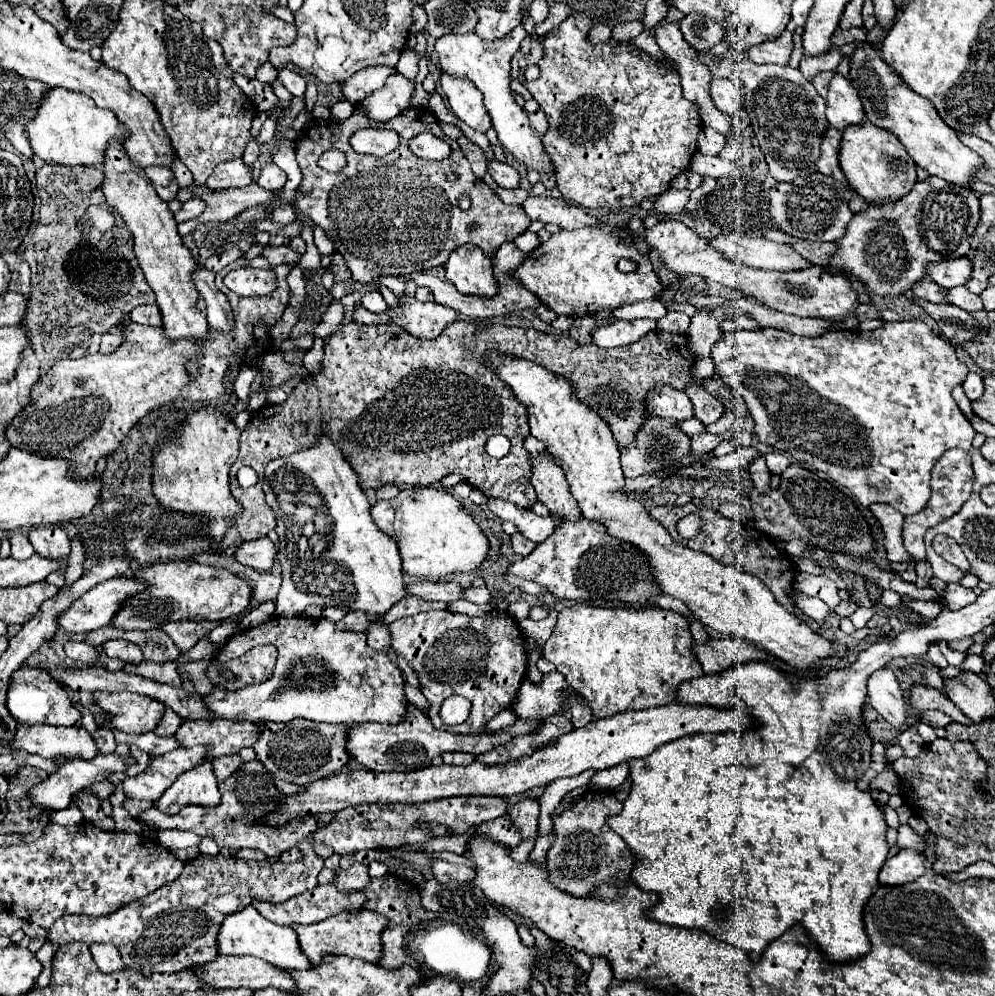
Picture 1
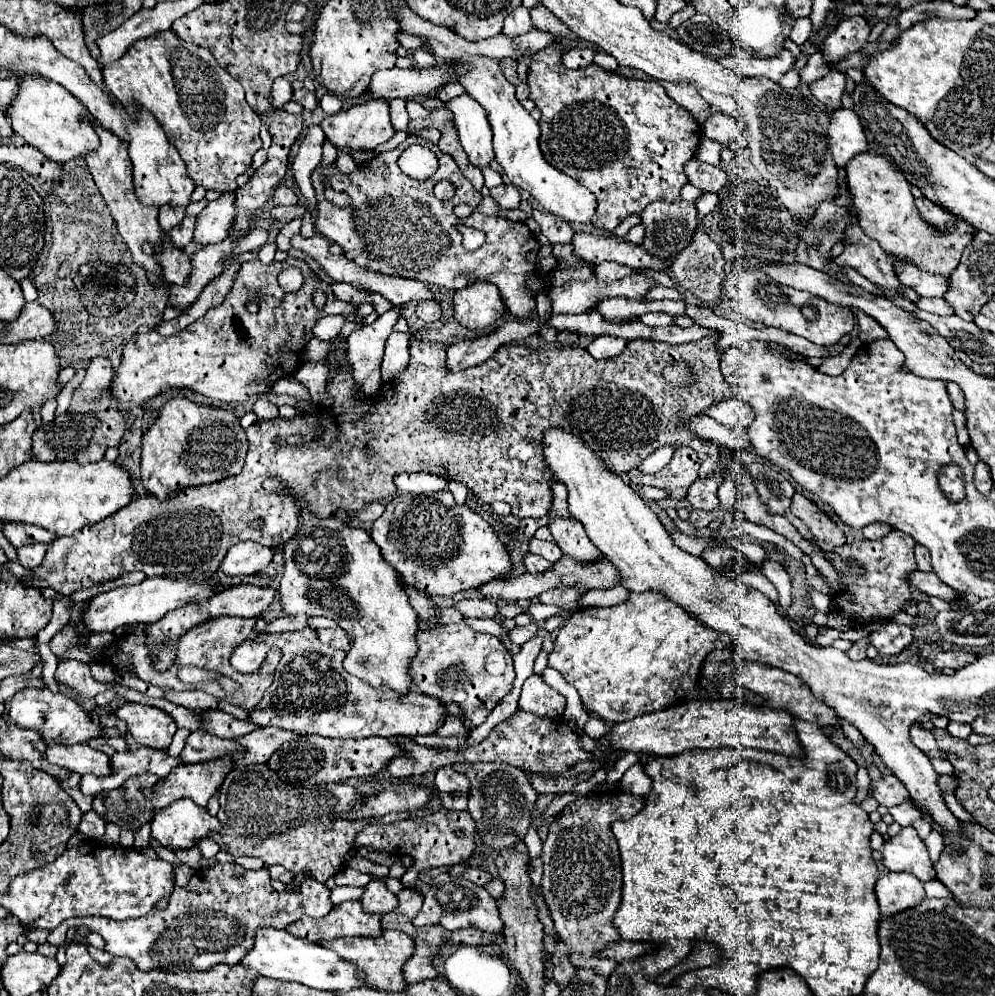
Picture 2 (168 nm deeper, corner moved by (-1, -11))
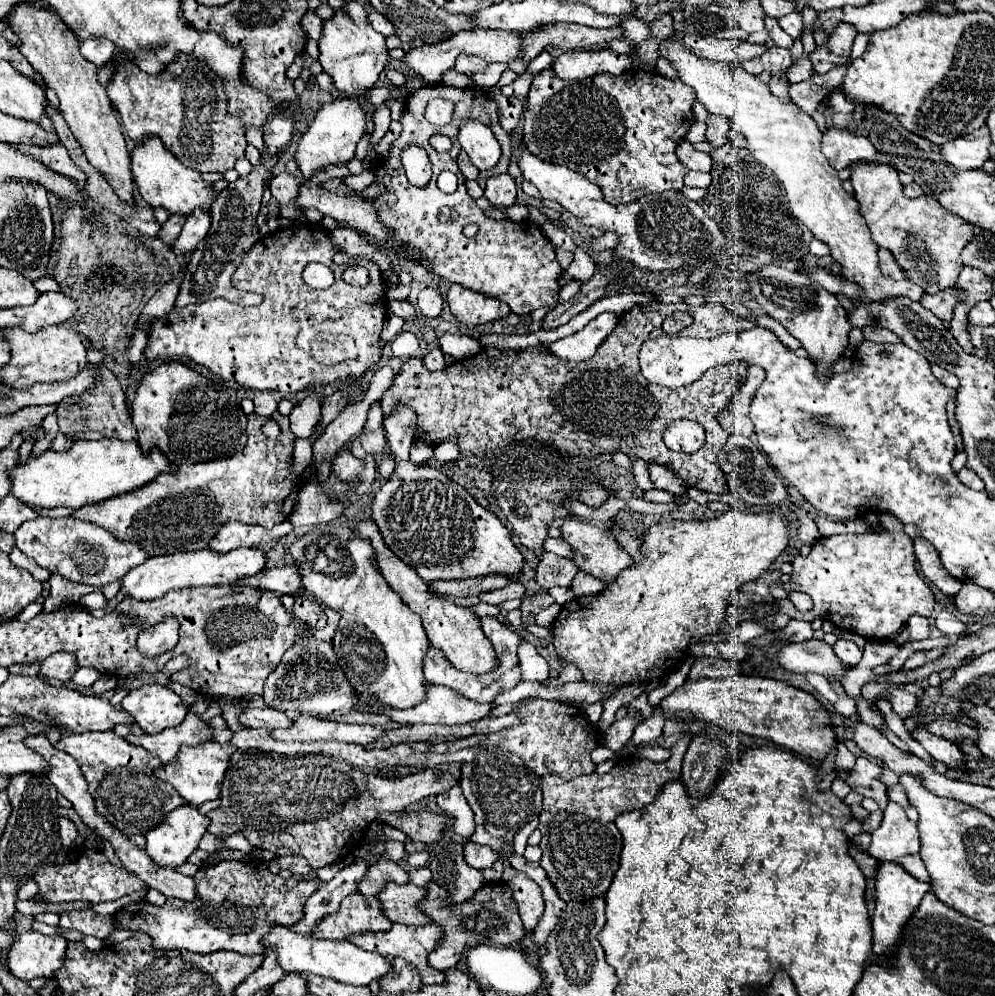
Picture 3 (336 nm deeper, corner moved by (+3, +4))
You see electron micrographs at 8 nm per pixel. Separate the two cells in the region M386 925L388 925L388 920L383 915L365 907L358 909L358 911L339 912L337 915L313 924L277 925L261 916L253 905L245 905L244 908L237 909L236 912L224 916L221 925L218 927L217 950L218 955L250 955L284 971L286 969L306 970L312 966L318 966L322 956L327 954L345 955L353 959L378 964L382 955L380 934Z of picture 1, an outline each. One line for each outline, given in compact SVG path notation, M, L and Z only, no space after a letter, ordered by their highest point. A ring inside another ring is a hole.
M245 905L236 912L225 915L217 934L218 955L250 955L264 960L274 967L306 970L312 967L305 955L300 952L298 936L290 925L277 925L261 916L253 905Z
M364 907L358 911L339 912L337 915L313 924L294 923L290 926L298 936L302 955L306 956L312 966L318 966L322 956L327 954L345 955L378 964L382 955L380 934L386 925L388 925L388 920L383 915Z

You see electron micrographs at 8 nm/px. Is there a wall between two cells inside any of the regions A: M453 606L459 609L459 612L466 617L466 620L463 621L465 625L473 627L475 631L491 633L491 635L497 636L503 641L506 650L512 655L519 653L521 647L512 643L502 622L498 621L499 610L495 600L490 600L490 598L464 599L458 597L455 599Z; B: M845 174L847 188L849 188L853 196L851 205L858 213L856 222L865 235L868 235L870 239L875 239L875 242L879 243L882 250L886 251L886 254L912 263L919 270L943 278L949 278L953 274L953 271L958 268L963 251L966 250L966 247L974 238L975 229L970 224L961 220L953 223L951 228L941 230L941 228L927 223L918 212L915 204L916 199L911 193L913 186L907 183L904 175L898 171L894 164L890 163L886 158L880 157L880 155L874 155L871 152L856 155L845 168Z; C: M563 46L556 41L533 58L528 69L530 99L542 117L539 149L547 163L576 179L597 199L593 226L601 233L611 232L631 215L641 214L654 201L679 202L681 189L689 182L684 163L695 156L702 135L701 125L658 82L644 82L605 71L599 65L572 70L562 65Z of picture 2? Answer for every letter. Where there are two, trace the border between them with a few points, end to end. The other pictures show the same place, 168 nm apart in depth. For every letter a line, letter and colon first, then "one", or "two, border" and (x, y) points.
A: two, border (466, 618), (487, 617), (497, 620)
B: one
C: one

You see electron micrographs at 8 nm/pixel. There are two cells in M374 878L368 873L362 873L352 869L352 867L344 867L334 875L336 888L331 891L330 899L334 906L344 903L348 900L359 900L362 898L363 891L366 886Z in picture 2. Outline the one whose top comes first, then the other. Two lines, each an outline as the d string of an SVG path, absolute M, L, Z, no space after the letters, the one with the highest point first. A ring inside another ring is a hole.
M344 867L338 871L337 875L334 875L334 881L337 886L349 886L349 887L362 887L366 888L368 883L374 878L368 873L362 873L352 869L352 867Z
M336 886L330 894L331 903L336 906L348 900L359 900L362 898L363 891L365 888L362 887Z

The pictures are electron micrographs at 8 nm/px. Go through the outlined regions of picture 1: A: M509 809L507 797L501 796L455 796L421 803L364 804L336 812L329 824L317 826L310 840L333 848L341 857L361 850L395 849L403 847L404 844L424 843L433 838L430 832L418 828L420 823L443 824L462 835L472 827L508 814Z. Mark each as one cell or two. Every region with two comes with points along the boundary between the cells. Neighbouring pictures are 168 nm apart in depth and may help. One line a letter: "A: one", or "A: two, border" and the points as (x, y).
A: one

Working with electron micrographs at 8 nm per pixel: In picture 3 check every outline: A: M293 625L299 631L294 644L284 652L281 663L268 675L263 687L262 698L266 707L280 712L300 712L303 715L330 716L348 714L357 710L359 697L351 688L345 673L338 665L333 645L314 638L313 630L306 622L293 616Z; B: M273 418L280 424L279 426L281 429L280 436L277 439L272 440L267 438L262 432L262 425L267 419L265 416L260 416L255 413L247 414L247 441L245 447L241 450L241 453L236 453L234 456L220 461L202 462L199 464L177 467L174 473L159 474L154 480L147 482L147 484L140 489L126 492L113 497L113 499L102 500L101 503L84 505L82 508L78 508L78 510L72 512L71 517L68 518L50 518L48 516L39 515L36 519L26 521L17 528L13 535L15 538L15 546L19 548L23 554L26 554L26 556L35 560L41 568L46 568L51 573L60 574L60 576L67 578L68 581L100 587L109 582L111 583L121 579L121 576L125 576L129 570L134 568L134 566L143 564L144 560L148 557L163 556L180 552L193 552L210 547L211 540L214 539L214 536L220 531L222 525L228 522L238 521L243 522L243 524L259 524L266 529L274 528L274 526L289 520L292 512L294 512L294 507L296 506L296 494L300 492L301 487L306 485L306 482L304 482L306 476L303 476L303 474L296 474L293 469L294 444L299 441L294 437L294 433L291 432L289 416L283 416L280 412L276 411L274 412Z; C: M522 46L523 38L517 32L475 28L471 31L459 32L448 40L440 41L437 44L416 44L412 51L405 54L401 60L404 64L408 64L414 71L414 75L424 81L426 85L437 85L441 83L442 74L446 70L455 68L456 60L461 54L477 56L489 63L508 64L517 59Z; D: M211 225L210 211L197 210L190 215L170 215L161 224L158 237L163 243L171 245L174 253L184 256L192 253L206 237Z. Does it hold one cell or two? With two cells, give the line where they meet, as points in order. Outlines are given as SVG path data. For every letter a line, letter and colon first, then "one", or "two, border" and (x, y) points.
A: one
B: two, border (70, 517), (104, 527), (120, 540), (132, 540), (148, 556)
C: one
D: two, border (187, 215), (177, 237), (170, 244)

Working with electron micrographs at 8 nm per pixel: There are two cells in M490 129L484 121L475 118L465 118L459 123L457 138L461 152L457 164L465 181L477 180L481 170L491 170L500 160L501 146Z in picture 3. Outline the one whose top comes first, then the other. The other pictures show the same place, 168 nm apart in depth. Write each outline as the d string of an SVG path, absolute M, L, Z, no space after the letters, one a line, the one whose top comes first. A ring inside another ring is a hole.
M465 118L459 123L457 138L461 151L466 152L479 171L496 167L502 155L501 146L490 129L484 121L475 118Z
M461 151L458 154L457 164L459 171L465 177L465 181L477 180L479 178L478 174L480 174L480 171L474 166L474 163L471 163L470 157L468 157L465 151Z

